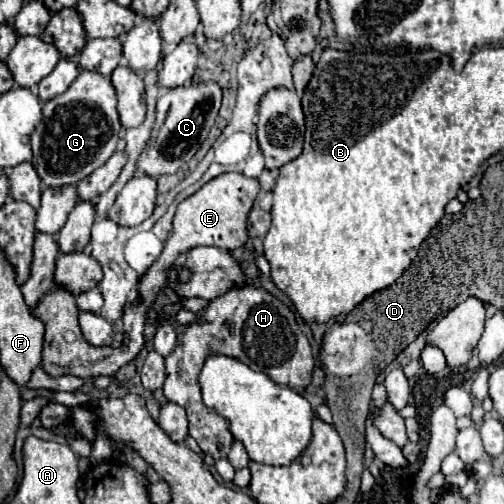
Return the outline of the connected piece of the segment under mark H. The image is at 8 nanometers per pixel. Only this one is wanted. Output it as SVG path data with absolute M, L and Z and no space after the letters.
M246 284L240 288L232 288L224 296L212 300L200 316L206 320L206 324L190 324L188 330L182 334L178 348L174 348L174 352L166 358L166 382L162 390L170 402L186 410L188 434L198 442L202 452L210 454L214 460L220 460L228 456L234 440L228 432L228 424L224 424L220 416L212 416L212 412L204 408L198 374L206 356L236 356L250 368L272 376L276 384L290 386L294 390L302 390L310 384L314 358L306 336L296 324L294 312L264 288L254 288Z

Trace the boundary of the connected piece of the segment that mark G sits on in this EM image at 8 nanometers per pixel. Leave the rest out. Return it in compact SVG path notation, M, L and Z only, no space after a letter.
M80 72L70 88L48 100L42 108L42 120L36 126L32 142L32 166L44 186L62 188L78 184L116 152L120 140L120 120L116 112L116 92L112 82L96 72Z

